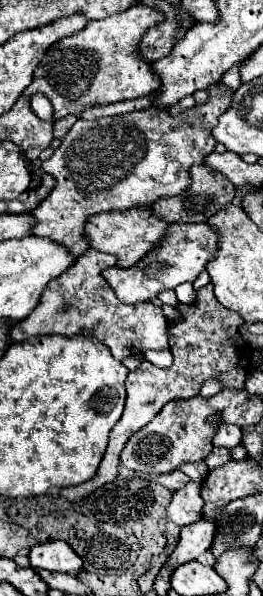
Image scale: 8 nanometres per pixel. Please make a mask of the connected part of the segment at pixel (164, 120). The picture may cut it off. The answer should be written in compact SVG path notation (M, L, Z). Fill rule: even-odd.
M214 85L214 89L208 89L208 101L202 105L196 105L176 117L166 113L150 113L144 111L132 111L118 117L104 117L98 121L86 121L78 119L70 133L62 139L62 145L54 151L54 155L48 161L42 161L42 169L52 173L56 179L56 187L50 191L50 195L34 209L30 215L38 219L32 225L32 235L46 237L58 245L62 245L74 259L86 251L90 245L84 239L84 223L90 215L106 213L106 211L126 211L132 207L150 207L160 197L172 197L182 193L190 187L188 169L192 165L198 165L204 161L208 153L214 151L214 137L212 137L212 123L218 123L218 117L230 107L232 93L224 89L224 85Z

